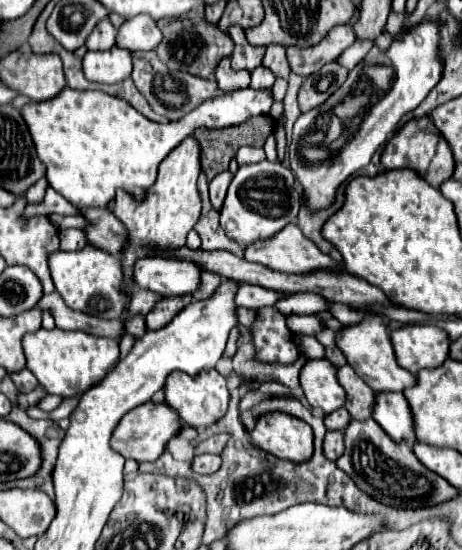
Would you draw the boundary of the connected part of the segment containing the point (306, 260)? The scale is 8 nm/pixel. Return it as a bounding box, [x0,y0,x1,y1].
[244,223,342,273]

